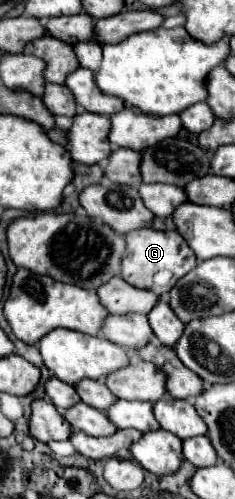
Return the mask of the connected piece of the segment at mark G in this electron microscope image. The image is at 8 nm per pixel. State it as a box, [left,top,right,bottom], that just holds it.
[122,229,198,295]

